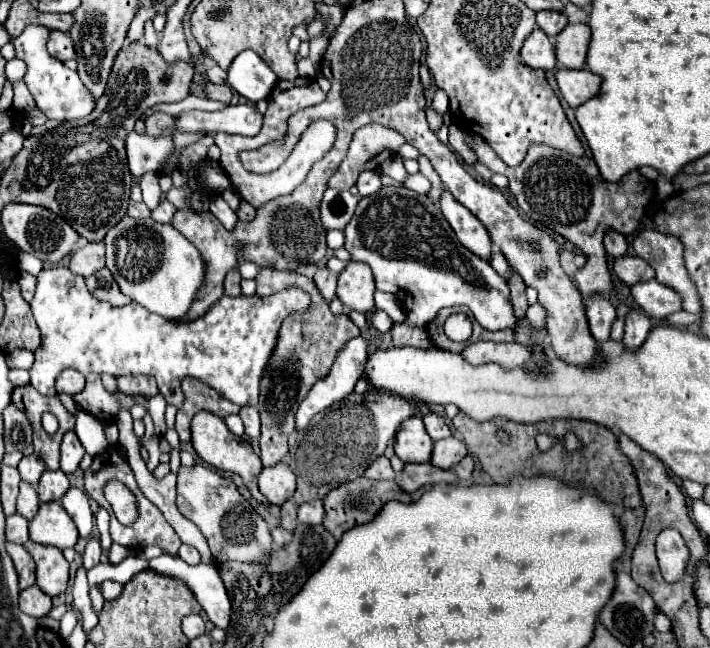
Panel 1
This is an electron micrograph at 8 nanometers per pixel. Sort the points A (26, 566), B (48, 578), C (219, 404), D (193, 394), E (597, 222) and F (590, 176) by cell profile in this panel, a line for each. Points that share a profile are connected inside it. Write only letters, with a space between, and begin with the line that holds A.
A
B
C D
E F

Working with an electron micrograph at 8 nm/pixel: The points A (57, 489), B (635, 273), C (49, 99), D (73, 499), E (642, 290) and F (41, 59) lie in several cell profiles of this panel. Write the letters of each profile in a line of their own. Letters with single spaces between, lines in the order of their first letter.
A
B
C F
D
E

